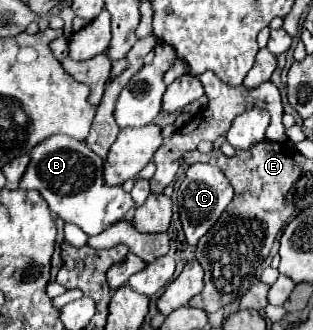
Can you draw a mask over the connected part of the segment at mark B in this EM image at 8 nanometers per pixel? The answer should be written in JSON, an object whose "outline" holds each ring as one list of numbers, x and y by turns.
{"outline":[[53,135,29,151,29,167,21,177,19,189,35,189,47,201,49,211,65,223,81,227,87,235,99,235,111,223,125,217,133,199,121,187,105,187,103,161,85,145,85,141]]}

